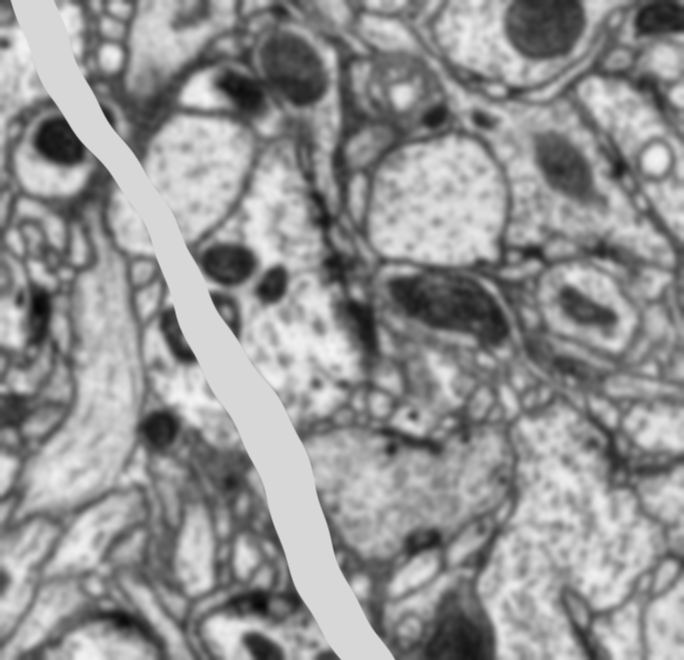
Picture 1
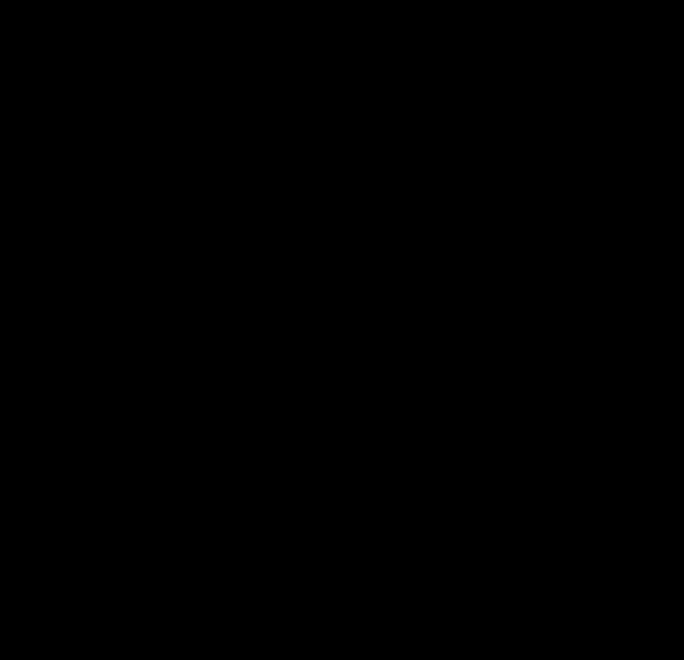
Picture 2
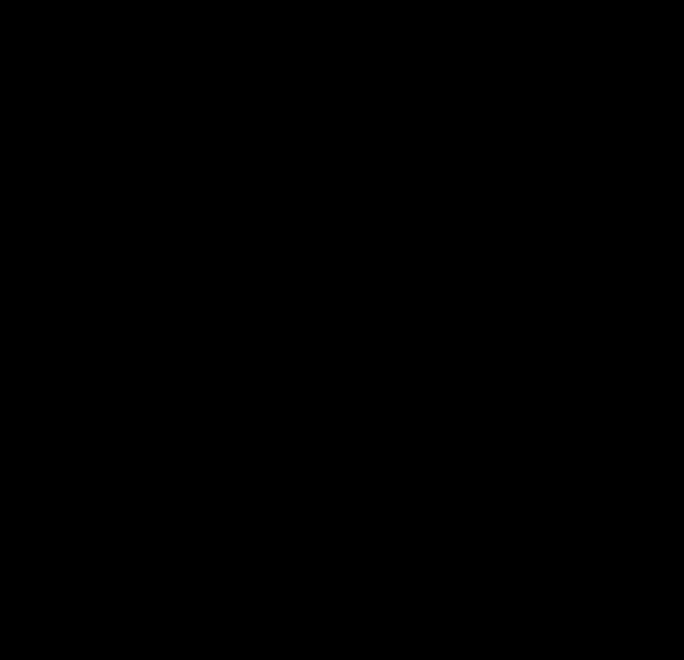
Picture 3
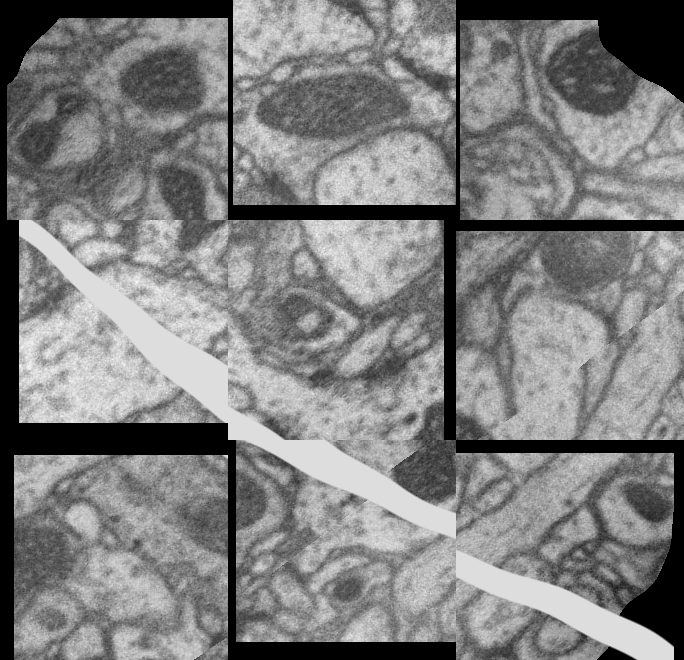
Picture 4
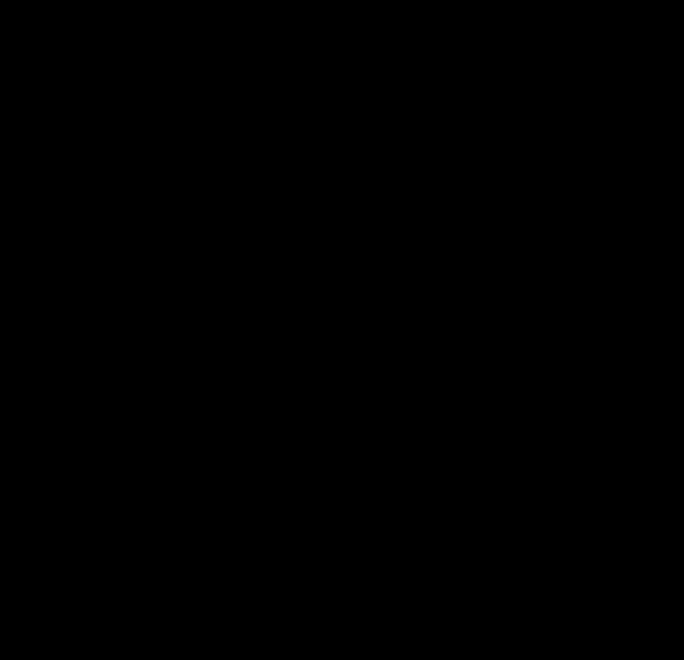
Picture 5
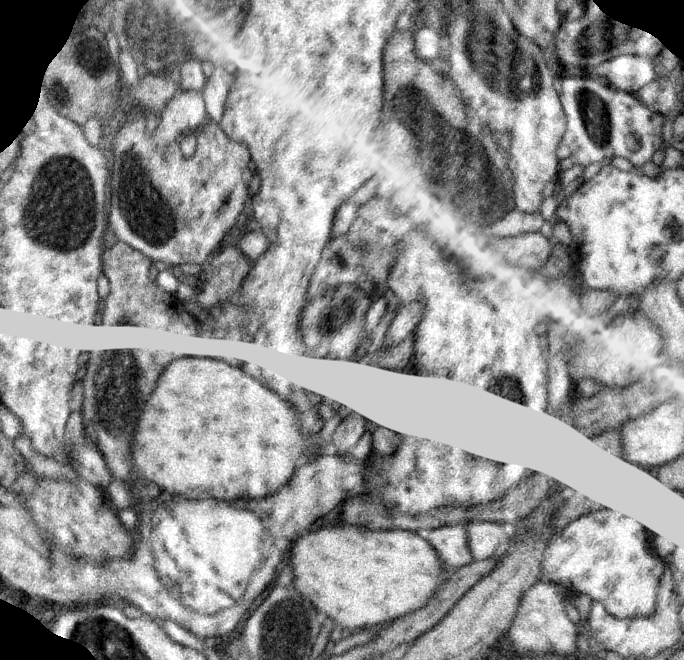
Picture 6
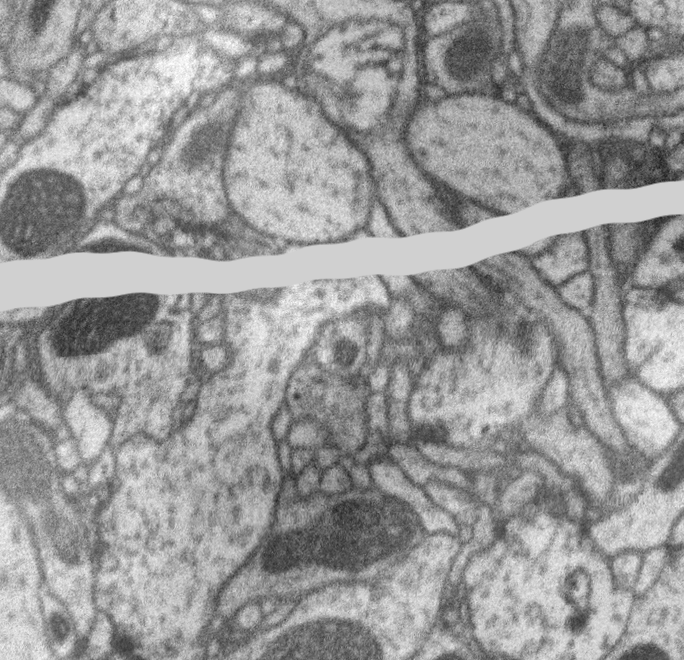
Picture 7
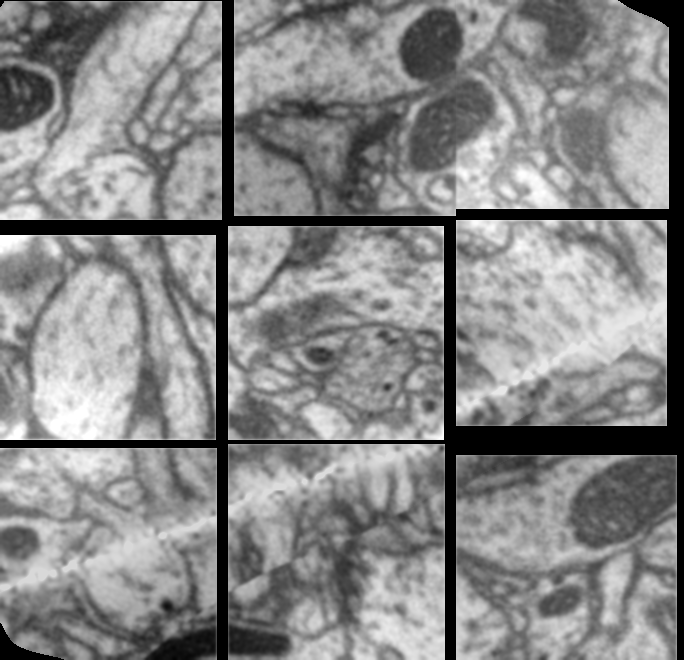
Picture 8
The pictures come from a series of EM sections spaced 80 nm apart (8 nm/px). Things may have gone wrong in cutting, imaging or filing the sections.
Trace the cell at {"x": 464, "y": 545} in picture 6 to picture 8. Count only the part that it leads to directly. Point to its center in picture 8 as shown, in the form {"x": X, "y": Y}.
{"x": 41, "y": 476}

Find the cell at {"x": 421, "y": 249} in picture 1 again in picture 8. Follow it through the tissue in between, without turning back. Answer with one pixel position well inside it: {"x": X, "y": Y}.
{"x": 245, "y": 211}

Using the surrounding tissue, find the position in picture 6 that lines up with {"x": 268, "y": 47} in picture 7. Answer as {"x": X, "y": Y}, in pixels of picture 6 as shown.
{"x": 108, "y": 507}

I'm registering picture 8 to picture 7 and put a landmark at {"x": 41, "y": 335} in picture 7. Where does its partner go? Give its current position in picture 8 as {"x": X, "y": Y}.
{"x": 480, "y": 81}

